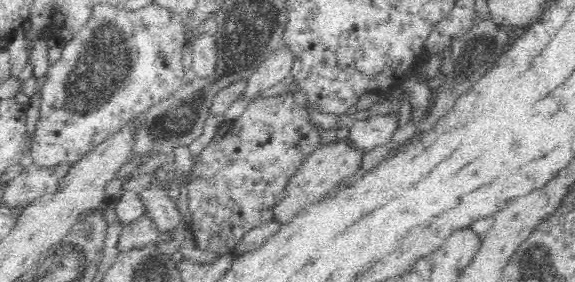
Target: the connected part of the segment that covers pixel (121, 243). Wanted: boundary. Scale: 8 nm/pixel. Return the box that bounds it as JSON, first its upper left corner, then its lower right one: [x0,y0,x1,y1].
[117,216,158,253]

